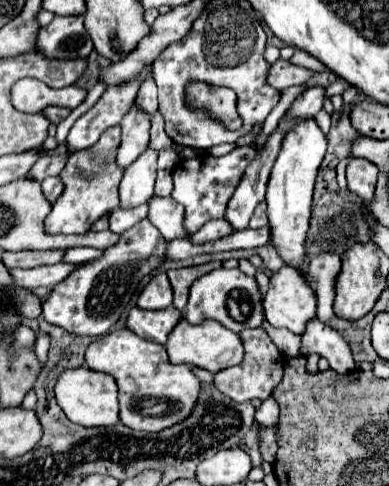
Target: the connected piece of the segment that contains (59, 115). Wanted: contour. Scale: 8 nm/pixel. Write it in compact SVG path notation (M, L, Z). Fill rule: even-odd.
M51 105L51 107L45 107L41 113L43 113L43 115L47 115L47 119L51 119L51 123L53 123L53 125L57 125L57 123L59 123L67 113L69 113L69 109L53 107L53 105Z

